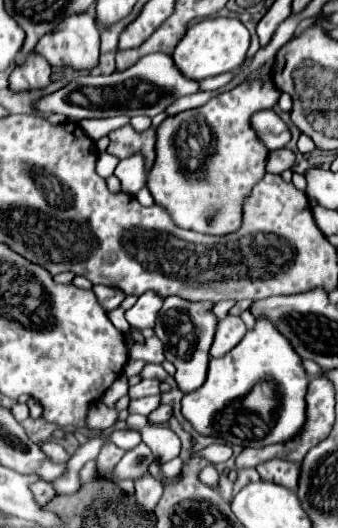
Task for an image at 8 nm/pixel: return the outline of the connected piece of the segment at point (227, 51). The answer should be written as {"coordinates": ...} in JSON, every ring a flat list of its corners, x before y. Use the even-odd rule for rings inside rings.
{"coordinates":[[205,18,193,24,181,38,181,42,175,46,173,60,177,68,181,68,181,72,185,72,189,78,203,80,239,68,247,56,249,40,249,30,239,18]]}

